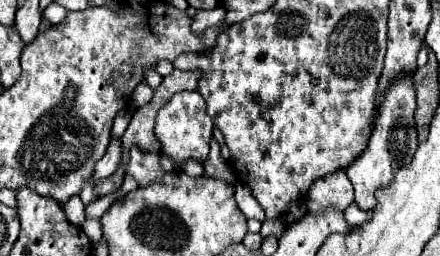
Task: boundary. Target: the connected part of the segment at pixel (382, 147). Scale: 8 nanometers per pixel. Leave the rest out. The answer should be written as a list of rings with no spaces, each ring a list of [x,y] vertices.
[[[408,73],[404,75],[404,79],[396,79],[396,83],[388,87],[388,91],[384,91],[384,103],[380,103],[380,115],[376,115],[368,151],[364,151],[356,161],[352,161],[346,167],[346,175],[354,185],[356,205],[360,209],[372,209],[376,205],[374,191],[378,187],[388,185],[398,167],[410,163],[418,147],[414,111],[416,111],[416,89],[412,87],[412,73]]]

